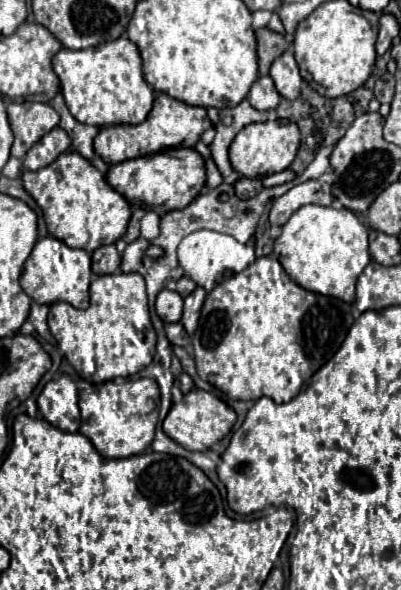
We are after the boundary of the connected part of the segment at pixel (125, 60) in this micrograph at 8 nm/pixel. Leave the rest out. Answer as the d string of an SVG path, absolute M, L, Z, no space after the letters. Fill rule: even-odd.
M127 36L85 50L61 48L53 58L53 70L59 76L67 108L79 122L91 126L137 126L151 110L153 90L143 80L139 50Z

